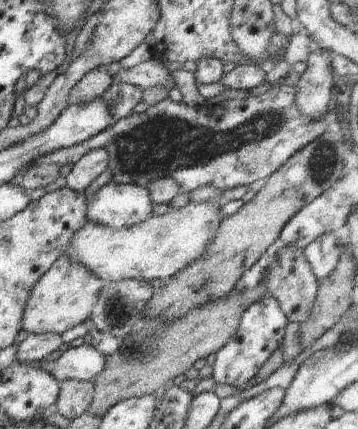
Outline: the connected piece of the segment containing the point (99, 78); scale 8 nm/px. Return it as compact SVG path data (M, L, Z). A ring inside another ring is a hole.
M104 65L93 69L72 88L68 96L68 104L86 104L96 98L102 98L113 84L113 78Z

